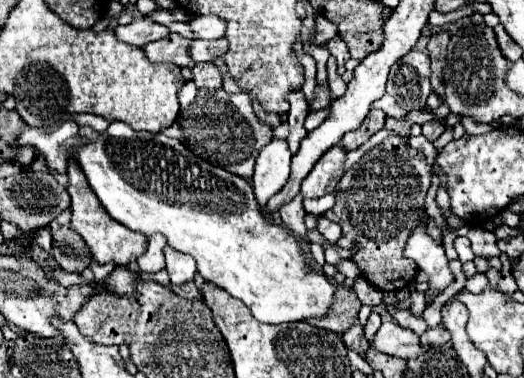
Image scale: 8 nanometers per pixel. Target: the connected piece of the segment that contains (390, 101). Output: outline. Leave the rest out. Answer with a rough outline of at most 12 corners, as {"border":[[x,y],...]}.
{"border":[[384,95],[372,107],[382,109],[388,117],[404,119],[406,109],[394,97]]}

